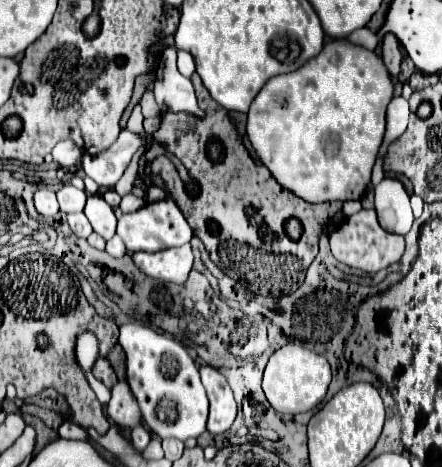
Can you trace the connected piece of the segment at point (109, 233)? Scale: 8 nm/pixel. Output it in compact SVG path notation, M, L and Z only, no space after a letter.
M100 194L88 196L84 214L90 220L94 232L100 234L104 240L110 240L116 234L116 216L114 216L110 204L106 204L106 200Z

